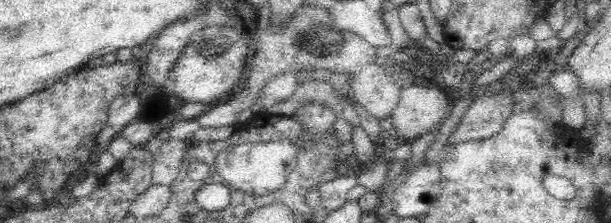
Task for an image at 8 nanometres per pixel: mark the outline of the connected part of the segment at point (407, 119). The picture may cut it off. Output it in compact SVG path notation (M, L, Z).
M415 83L403 87L390 117L398 140L411 141L437 131L441 122L449 116L452 104L451 97L445 98L439 88L423 88Z

